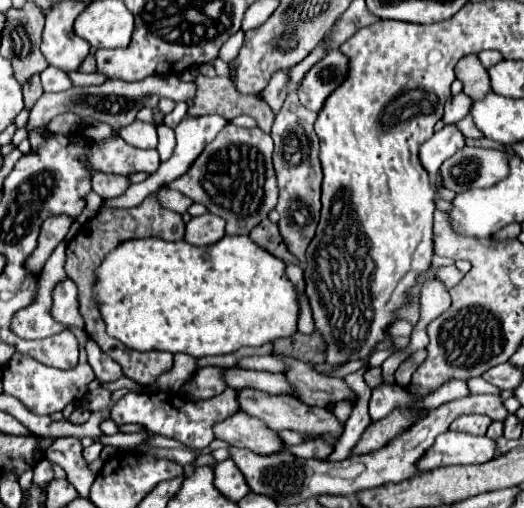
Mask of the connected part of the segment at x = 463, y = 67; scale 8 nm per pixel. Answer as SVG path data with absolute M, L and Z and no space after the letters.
M464 56L456 64L456 78L464 84L464 94L472 100L480 100L490 92L490 78L478 56Z

